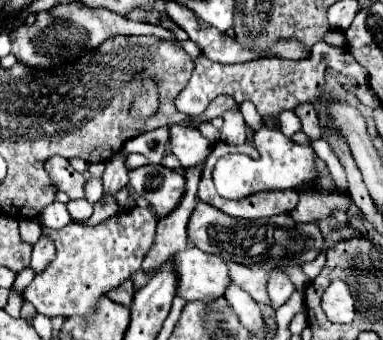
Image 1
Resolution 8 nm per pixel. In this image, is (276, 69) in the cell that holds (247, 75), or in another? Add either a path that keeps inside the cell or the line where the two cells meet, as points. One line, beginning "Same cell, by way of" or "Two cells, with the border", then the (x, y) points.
Same cell, by way of (251, 69), (263, 68)

